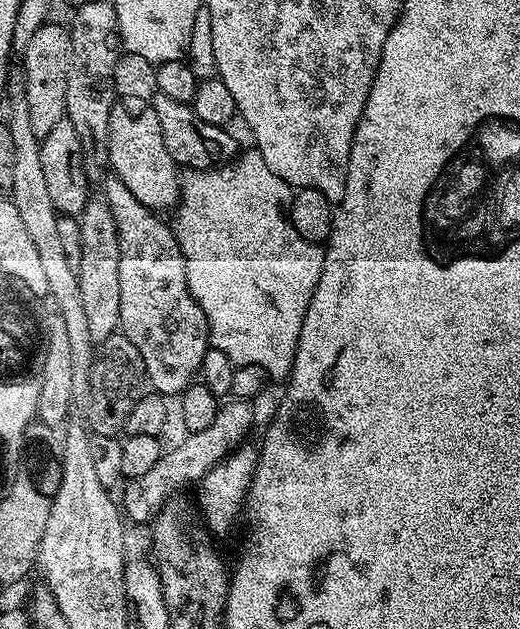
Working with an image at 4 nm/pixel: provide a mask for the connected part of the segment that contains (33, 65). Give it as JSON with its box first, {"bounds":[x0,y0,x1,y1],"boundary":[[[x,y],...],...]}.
{"bounds":[20,23,72,139],"boundary":[[[53,23],[40,26],[32,39],[27,41],[25,49],[21,50],[20,57],[23,69],[21,72],[26,82],[28,120],[32,123],[32,135],[41,139],[48,135],[48,131],[52,131],[52,127],[56,127],[56,123],[64,120],[66,115],[66,92],[72,59],[69,28],[65,24]]]}

